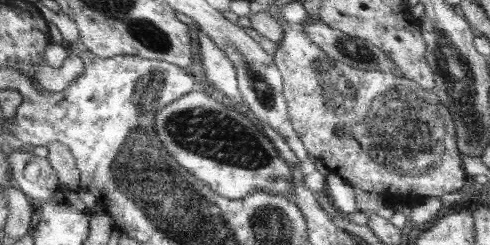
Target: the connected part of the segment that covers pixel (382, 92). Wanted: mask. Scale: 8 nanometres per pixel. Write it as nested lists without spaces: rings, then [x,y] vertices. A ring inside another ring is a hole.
[[[289,24],[285,29],[285,37],[282,42],[278,43],[275,53],[275,63],[278,65],[280,72],[283,74],[285,81],[284,93],[289,103],[289,114],[294,122],[294,128],[302,142],[308,148],[308,151],[316,159],[322,160],[334,173],[344,177],[348,183],[351,183],[358,189],[367,192],[379,193],[390,206],[395,207],[396,203],[404,202],[410,197],[442,197],[446,193],[454,193],[466,185],[468,174],[464,165],[464,160],[460,156],[460,148],[457,147],[456,125],[452,118],[452,113],[446,104],[441,101],[437,93],[424,89],[417,81],[396,76],[389,72],[379,70],[362,70],[356,66],[347,66],[343,62],[337,62],[304,32],[302,24]]]

